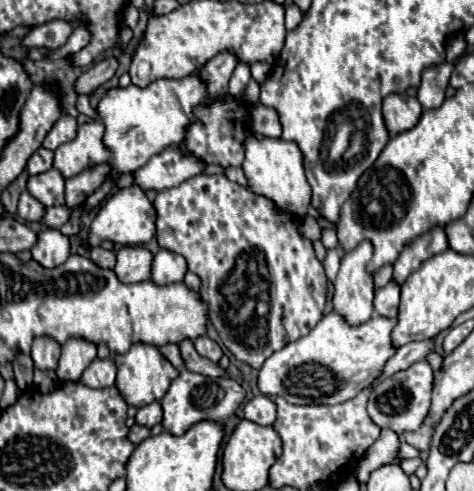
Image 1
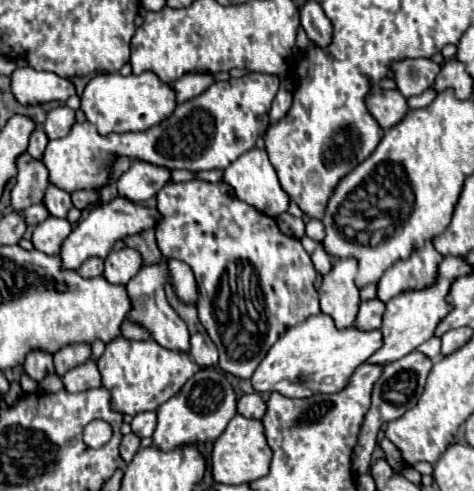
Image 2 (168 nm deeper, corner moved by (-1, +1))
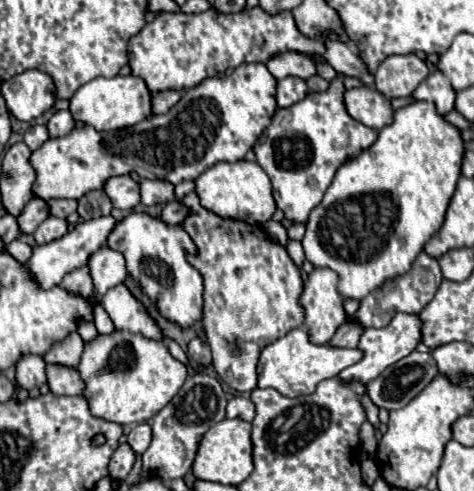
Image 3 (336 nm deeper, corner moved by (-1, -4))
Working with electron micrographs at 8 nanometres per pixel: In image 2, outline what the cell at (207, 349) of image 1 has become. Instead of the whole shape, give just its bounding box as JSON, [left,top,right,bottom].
[189,333,217,367]

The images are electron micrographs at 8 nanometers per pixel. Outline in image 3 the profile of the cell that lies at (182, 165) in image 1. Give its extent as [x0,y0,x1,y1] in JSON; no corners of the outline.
[103,176,141,210]

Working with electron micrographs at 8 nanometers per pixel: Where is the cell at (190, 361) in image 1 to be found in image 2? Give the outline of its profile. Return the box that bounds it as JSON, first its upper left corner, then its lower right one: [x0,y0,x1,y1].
[125,263,189,353]

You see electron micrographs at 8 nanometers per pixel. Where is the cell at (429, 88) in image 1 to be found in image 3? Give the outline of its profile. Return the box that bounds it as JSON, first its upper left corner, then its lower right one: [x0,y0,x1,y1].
[375,56,429,98]

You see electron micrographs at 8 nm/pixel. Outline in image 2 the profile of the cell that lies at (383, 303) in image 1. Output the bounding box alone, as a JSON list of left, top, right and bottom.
[355,299,385,331]

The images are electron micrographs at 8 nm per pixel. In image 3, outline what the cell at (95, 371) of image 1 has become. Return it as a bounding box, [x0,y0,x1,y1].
[47,364,85,396]

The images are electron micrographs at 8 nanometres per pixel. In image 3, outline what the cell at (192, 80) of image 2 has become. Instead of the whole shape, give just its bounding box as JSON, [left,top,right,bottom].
[153,90,181,114]

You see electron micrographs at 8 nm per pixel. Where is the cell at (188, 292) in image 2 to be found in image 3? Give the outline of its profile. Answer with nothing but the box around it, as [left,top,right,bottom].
[107,212,203,328]

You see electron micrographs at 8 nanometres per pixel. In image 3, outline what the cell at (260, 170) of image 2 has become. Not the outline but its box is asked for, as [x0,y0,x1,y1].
[197,160,277,226]

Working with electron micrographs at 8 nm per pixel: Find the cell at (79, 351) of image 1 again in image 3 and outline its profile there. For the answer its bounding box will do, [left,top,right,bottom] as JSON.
[43,332,85,368]

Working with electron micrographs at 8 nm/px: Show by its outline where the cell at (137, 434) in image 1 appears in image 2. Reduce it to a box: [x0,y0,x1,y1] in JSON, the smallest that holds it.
[119,433,139,463]

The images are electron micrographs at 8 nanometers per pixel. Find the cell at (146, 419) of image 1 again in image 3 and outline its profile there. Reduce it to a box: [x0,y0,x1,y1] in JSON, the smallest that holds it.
[127,422,151,454]

